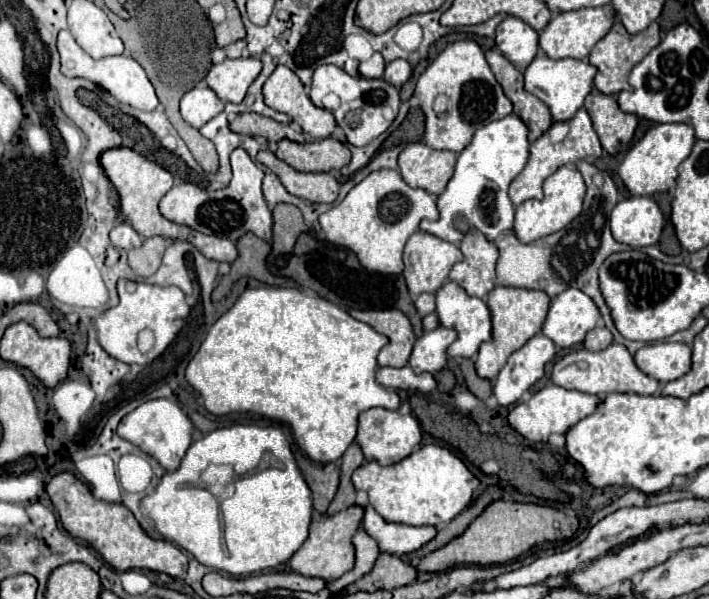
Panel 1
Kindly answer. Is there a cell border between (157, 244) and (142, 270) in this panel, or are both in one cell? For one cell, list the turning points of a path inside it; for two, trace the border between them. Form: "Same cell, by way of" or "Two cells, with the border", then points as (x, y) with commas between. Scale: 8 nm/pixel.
Same cell, by way of (145, 254)

